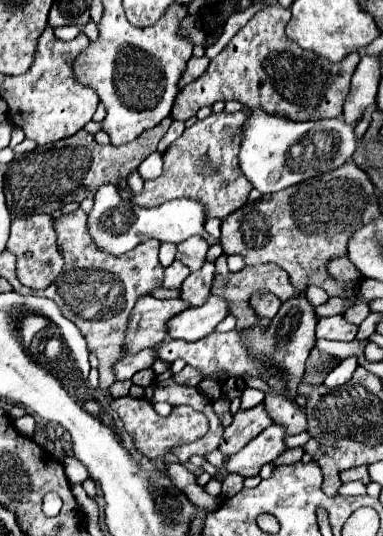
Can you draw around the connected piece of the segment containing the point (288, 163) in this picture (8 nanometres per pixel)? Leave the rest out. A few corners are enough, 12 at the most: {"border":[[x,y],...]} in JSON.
{"border":[[253,109],[239,167],[267,195],[341,167],[341,117],[297,123]]}

